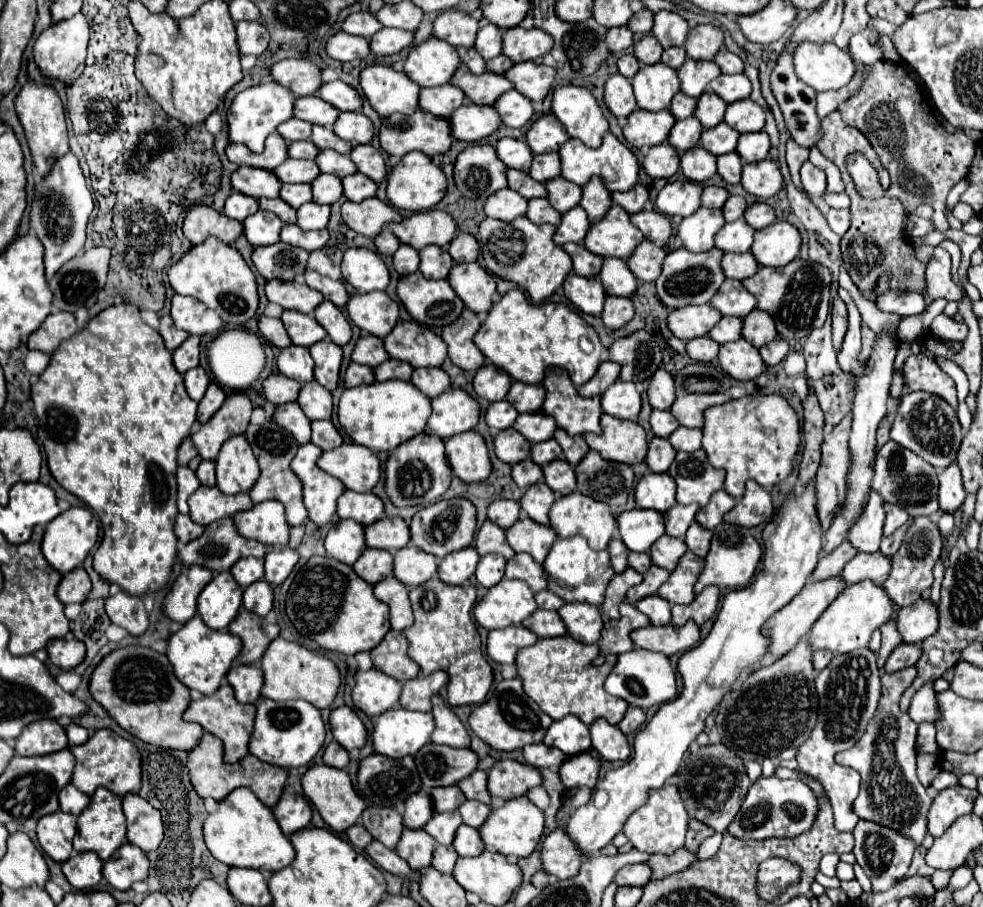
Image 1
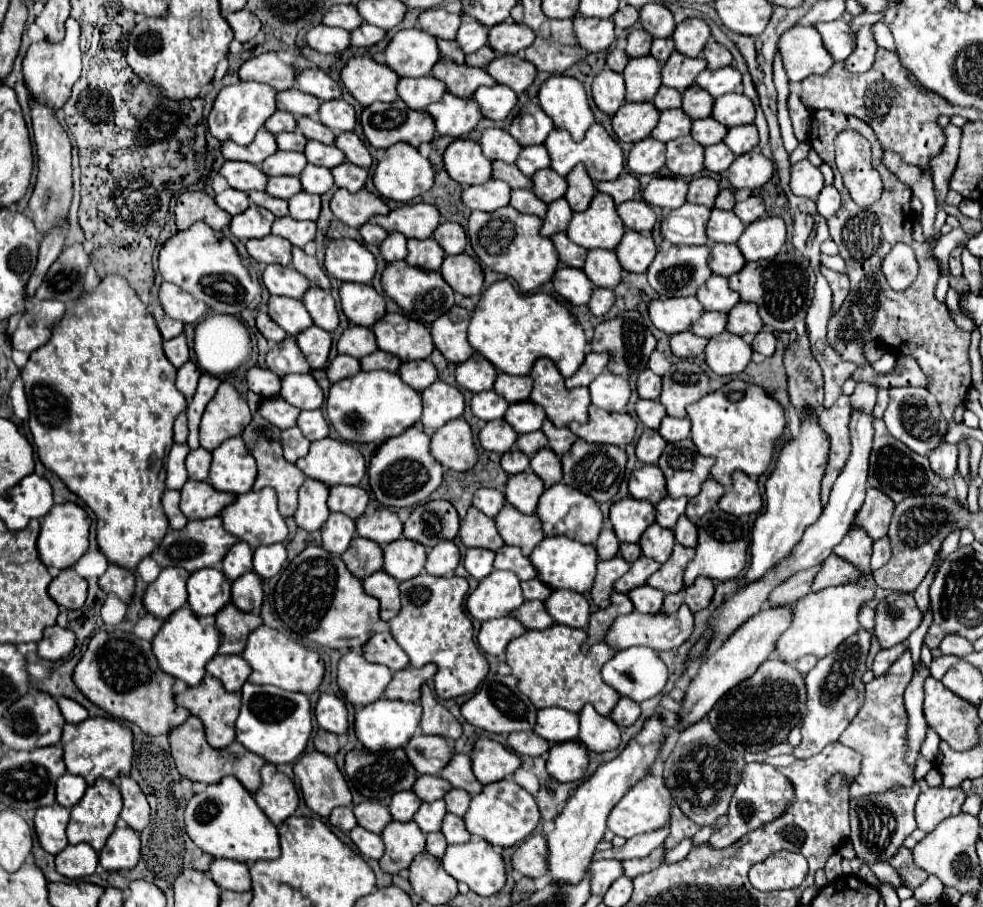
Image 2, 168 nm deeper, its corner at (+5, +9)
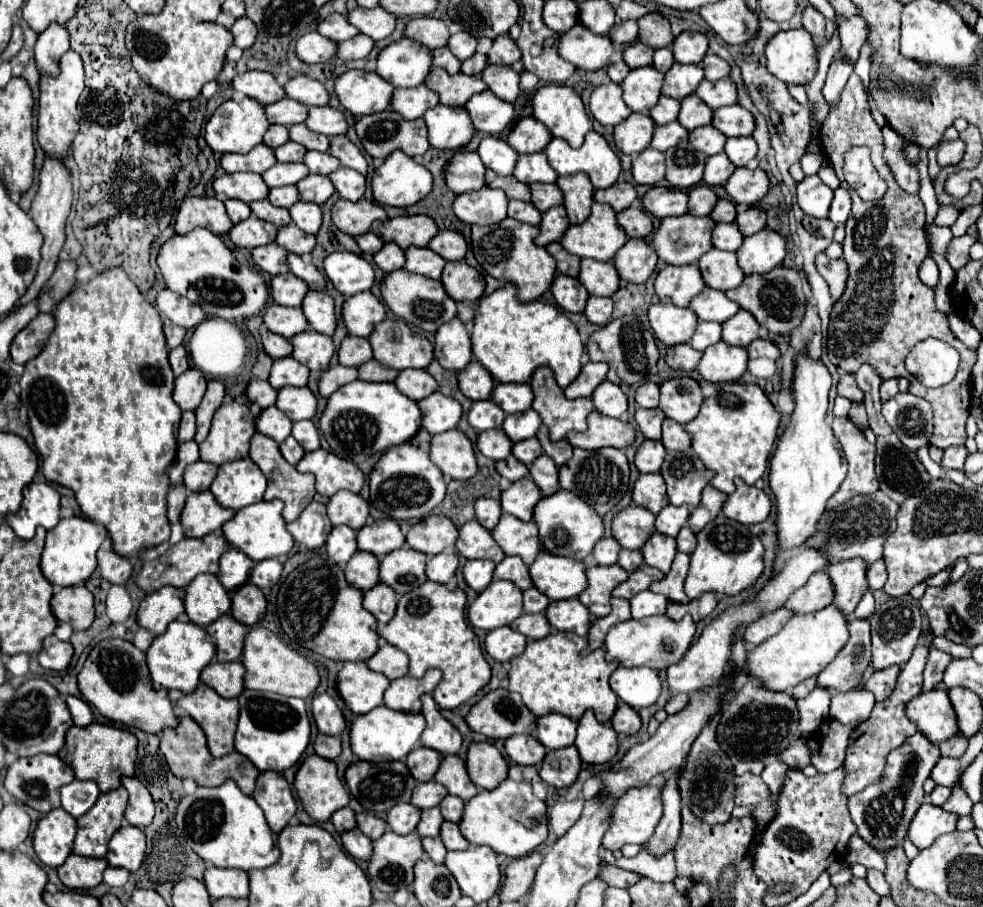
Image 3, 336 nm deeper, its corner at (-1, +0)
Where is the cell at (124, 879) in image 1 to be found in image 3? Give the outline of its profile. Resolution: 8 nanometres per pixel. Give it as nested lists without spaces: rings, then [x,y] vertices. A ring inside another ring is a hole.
[[[122,825],[110,841],[108,851],[108,865],[110,867],[124,867],[130,873],[142,865],[146,851],[146,837],[142,829],[134,829],[132,825]]]

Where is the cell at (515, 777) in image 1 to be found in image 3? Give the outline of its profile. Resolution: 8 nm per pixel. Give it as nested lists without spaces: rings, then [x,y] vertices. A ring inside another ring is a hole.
[[[472,743],[466,759],[468,775],[480,789],[496,789],[508,779],[508,761],[490,743]]]

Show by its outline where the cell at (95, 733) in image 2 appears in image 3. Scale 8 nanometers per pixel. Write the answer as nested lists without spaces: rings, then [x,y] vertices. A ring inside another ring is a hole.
[[[90,723],[88,727],[72,727],[66,733],[66,745],[58,753],[76,773],[76,779],[96,781],[102,793],[118,789],[124,775],[134,775],[136,767],[136,737],[120,727]]]

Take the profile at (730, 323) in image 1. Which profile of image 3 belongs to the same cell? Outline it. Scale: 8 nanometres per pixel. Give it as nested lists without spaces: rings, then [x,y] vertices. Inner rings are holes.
[[[700,323],[690,345],[698,351],[704,351],[706,347],[718,343],[722,337],[722,325],[720,323]]]

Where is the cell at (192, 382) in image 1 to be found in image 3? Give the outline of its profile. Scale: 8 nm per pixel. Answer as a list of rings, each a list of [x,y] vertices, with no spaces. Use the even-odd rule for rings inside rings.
[[[190,367],[186,373],[176,377],[176,387],[174,387],[174,401],[180,405],[182,411],[194,411],[206,391],[206,377],[202,375],[200,369]]]

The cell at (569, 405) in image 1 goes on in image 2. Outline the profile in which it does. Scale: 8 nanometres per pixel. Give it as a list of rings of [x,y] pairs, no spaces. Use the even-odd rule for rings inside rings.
[[[538,358],[530,370],[530,378],[534,380],[530,400],[544,408],[548,420],[552,420],[554,426],[568,426],[570,422],[582,424],[588,420],[588,388],[568,390],[552,360]]]

